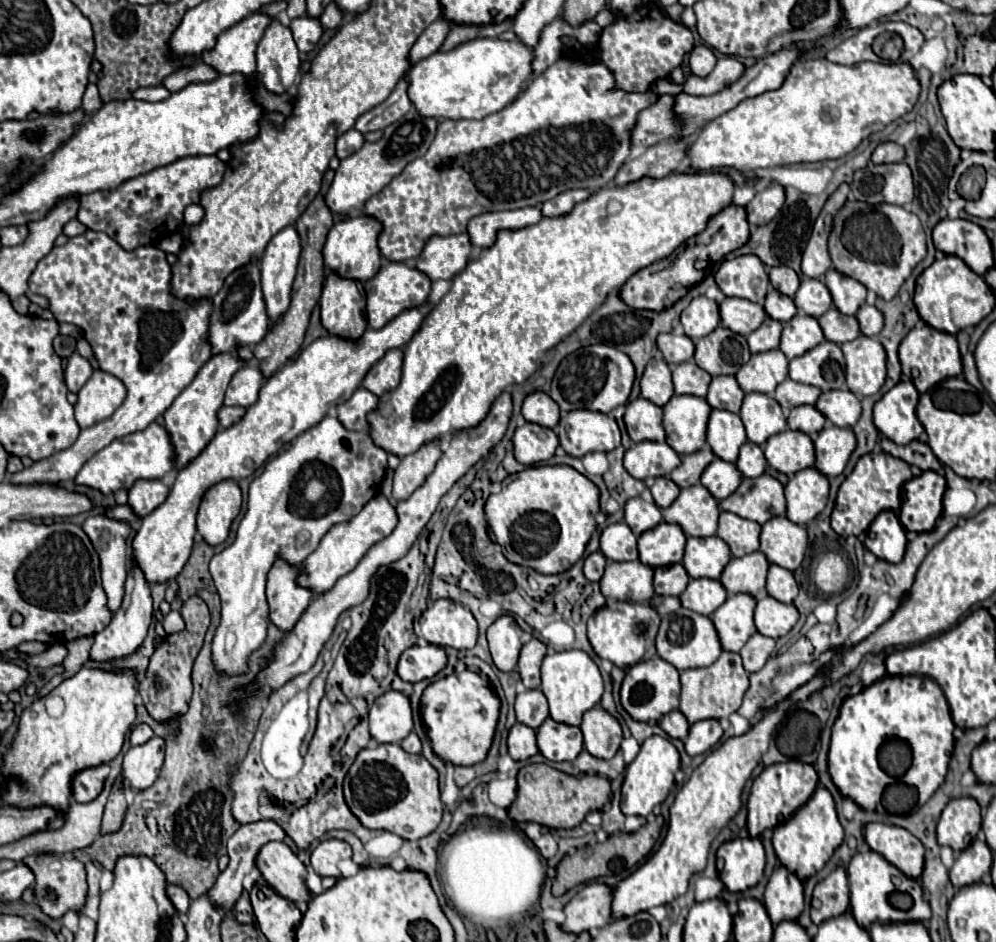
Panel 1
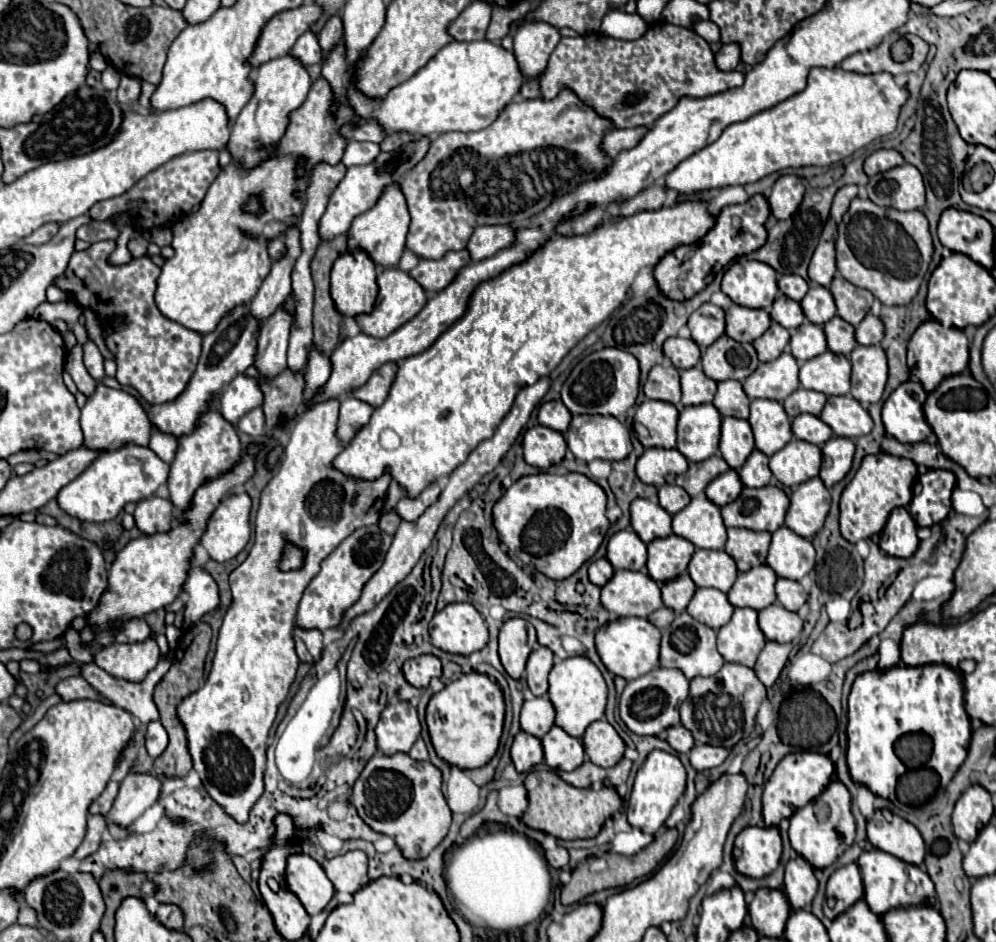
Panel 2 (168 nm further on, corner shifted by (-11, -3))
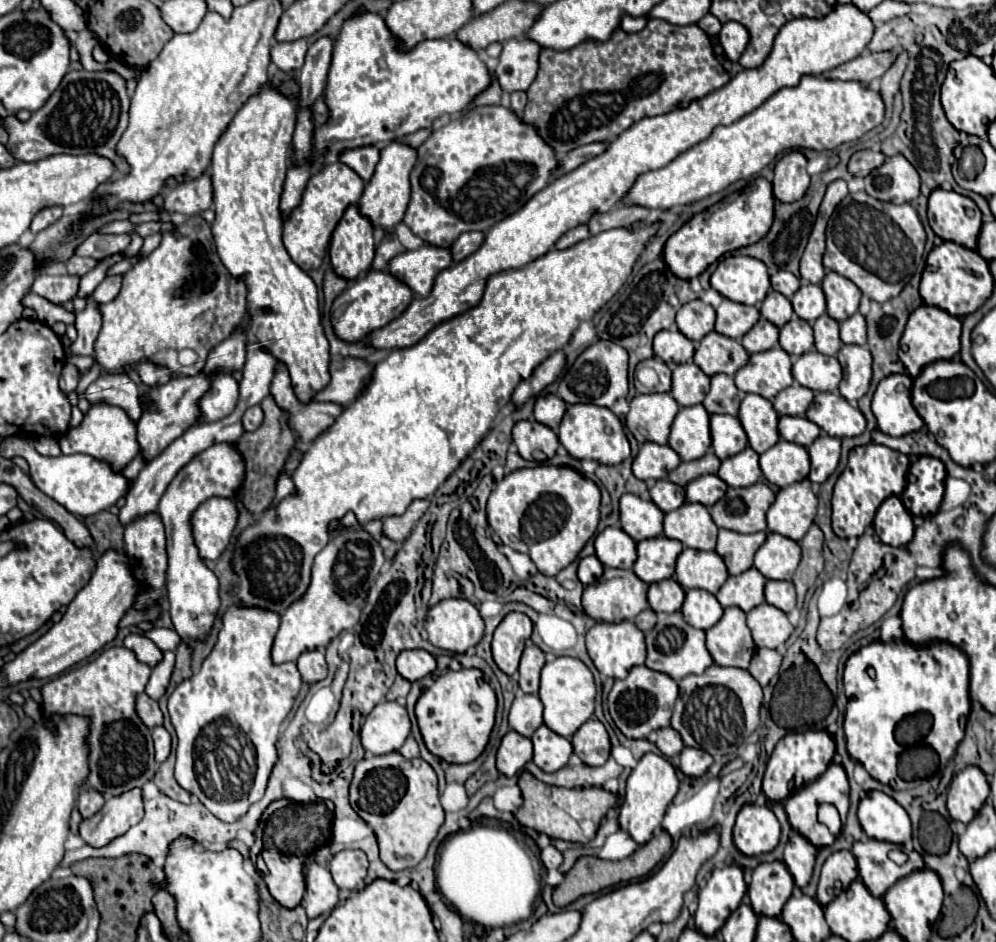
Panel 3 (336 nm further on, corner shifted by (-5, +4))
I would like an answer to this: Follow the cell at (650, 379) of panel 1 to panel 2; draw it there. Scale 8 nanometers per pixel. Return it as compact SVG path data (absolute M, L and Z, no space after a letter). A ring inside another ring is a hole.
M658 364L650 370L644 394L654 400L680 404L680 372L672 364Z

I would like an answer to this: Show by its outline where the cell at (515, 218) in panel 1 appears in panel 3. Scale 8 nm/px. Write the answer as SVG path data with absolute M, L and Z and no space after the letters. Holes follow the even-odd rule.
M468 231L468 233L462 233L452 245L450 245L450 255L452 255L452 261L458 263L462 259L466 259L468 255L472 255L484 241L484 233L480 231Z

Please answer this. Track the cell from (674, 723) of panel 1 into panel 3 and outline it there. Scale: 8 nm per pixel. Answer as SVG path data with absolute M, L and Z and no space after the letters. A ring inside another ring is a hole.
M672 727L658 729L654 743L656 743L656 747L662 751L664 757L676 757L676 755L680 755L680 751L682 751L682 747L684 747L680 735L678 735Z

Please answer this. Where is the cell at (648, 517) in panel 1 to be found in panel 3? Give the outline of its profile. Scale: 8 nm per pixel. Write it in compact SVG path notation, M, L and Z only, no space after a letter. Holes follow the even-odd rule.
M622 495L620 499L620 523L634 541L652 539L662 535L664 513L652 503L642 501L638 495Z

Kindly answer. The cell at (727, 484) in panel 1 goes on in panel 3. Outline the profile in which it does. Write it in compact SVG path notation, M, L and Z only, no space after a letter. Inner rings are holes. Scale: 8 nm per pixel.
M702 475L688 483L686 501L712 507L714 503L718 503L718 499L722 499L726 489L726 483L718 475Z

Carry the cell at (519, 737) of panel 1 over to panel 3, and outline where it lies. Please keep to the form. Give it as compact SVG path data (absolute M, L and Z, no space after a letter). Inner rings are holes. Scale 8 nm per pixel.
M508 731L502 737L502 743L496 753L496 769L504 777L518 775L524 765L532 759L532 741L518 735L516 731Z

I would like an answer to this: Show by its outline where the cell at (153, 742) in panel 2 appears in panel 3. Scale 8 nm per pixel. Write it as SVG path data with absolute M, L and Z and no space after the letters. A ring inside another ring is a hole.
M156 727L152 731L152 739L154 739L154 747L156 747L156 761L164 763L166 757L170 755L170 733L164 727Z

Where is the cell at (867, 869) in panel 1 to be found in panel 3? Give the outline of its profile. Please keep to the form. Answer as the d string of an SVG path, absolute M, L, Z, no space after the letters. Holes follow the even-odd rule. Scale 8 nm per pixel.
M868 839L868 841L856 841L852 847L852 853L858 863L858 873L864 885L872 895L882 897L898 879L906 877L908 873L922 869L924 861L922 857L912 851L910 859L902 865L894 863L888 853L896 849L894 843L888 841L878 841L878 839Z

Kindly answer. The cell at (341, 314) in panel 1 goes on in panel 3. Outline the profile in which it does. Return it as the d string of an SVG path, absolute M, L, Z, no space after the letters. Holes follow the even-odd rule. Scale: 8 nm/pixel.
M350 205L342 219L338 221L334 233L332 233L332 241L330 241L330 261L334 271L344 277L344 279L356 279L360 273L366 273L370 269L370 263L374 259L374 237L372 237L374 225L370 223L370 219L366 219L360 211L358 205Z

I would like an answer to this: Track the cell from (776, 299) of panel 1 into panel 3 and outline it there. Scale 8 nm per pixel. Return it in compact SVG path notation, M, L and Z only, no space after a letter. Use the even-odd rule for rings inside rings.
M770 289L768 295L766 295L766 299L762 301L760 313L762 313L764 319L768 319L770 323L774 323L776 327L782 327L784 323L790 321L794 309L792 309L792 303L784 295L780 295L778 291Z

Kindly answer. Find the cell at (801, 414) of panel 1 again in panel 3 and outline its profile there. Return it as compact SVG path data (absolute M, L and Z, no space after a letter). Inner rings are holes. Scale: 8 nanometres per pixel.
M784 415L778 421L778 433L784 441L808 447L820 435L820 429L818 429L818 425L814 425L812 421L804 419L804 417Z

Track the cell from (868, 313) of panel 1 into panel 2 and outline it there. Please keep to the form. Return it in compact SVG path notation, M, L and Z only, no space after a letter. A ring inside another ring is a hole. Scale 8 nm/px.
M868 314L856 326L856 340L858 340L858 344L872 346L872 344L880 344L882 338L884 338L884 322L880 322L880 318L874 316L874 314Z

